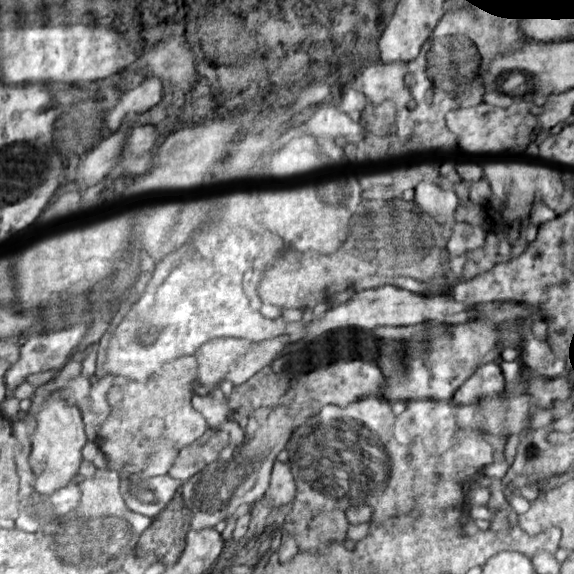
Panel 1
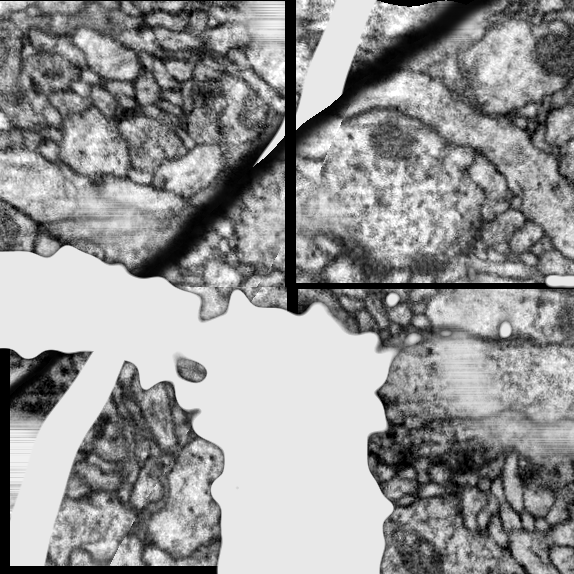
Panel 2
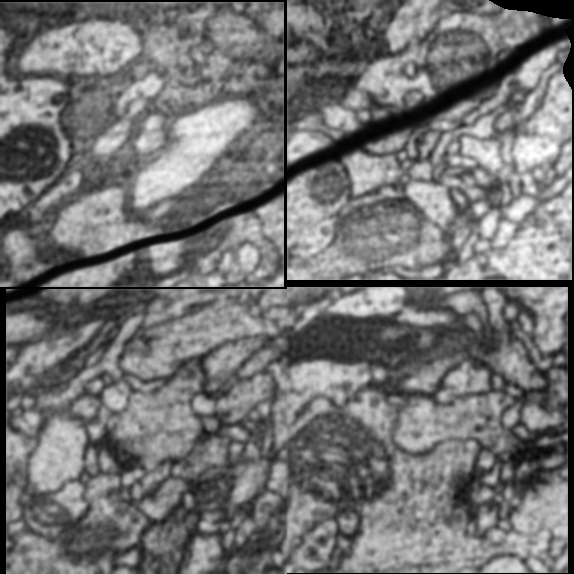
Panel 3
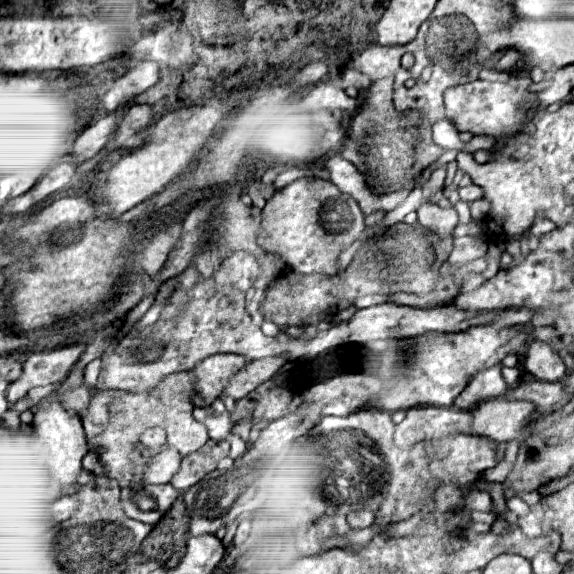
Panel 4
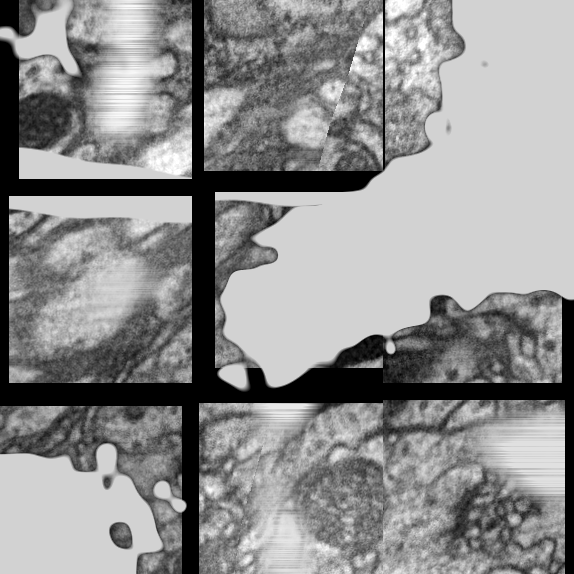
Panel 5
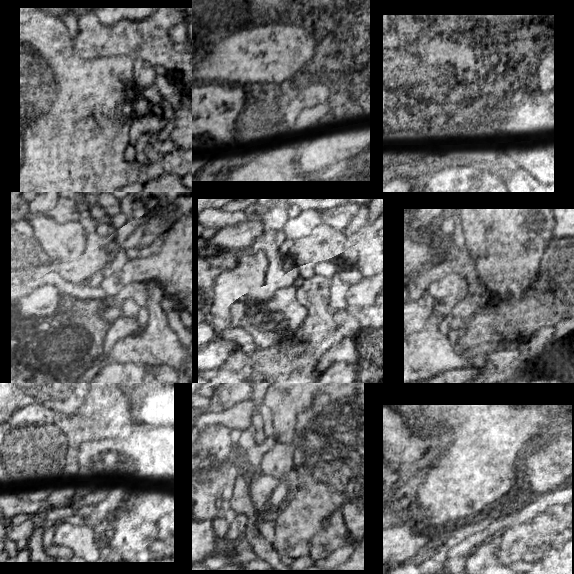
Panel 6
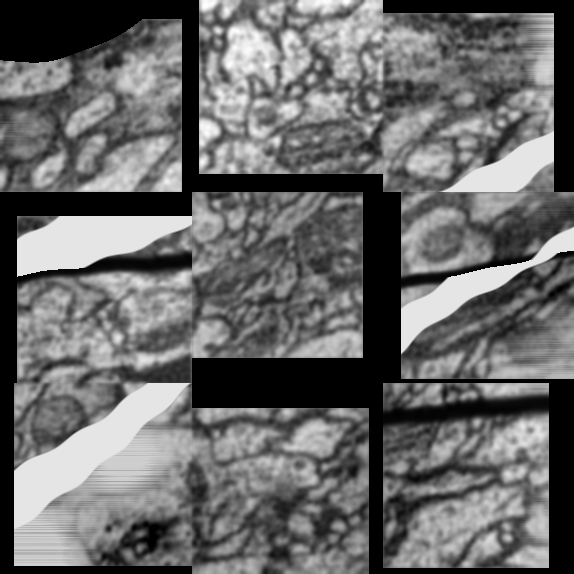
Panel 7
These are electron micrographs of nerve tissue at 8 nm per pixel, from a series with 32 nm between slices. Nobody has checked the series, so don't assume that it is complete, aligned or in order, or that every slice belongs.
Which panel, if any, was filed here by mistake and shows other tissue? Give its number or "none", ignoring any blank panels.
2

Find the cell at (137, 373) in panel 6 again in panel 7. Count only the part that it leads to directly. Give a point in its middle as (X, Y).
(487, 547)

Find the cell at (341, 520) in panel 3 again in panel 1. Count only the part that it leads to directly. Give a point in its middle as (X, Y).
(355, 515)

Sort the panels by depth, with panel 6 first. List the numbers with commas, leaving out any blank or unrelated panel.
6, 3, 5, 1, 4, 7

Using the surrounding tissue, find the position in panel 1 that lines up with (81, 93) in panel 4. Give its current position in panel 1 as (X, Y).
(83, 110)

